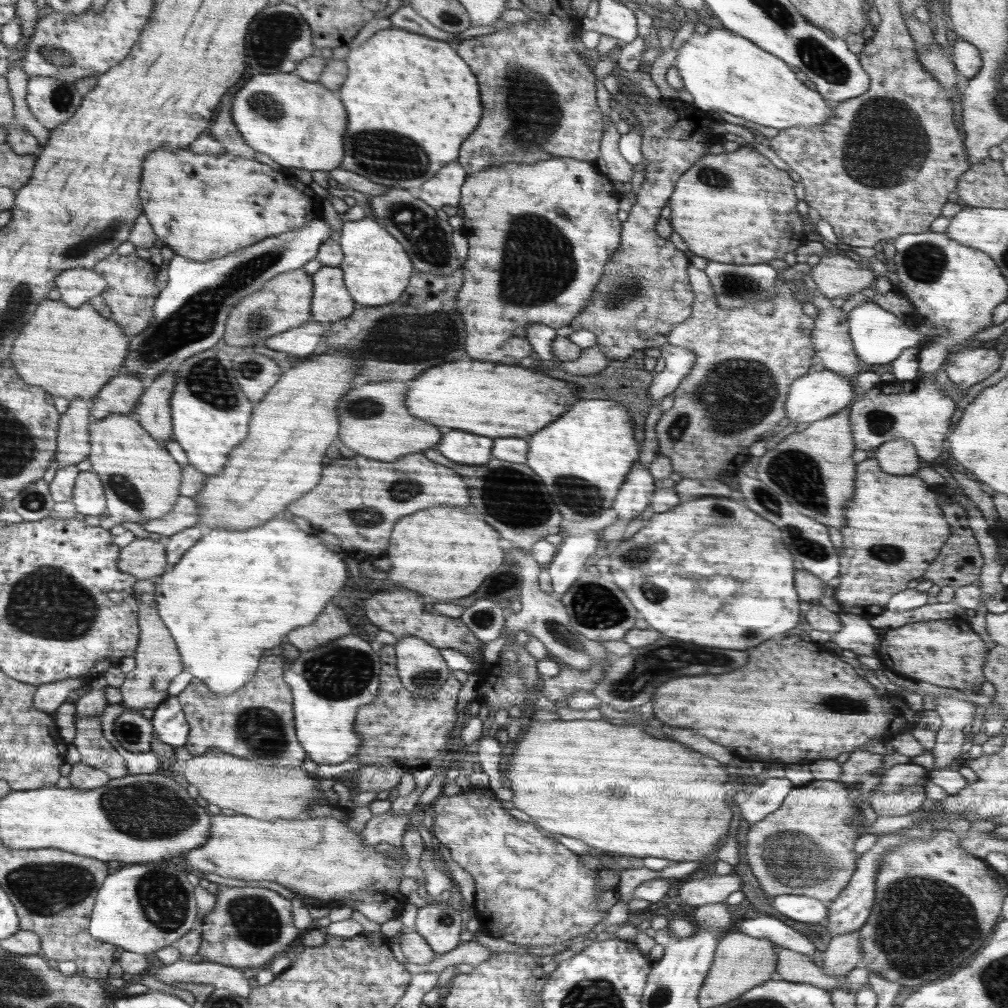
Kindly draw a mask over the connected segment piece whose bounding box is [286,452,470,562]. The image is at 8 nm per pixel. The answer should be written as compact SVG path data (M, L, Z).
M416 452L404 456L396 462L378 462L378 460L368 460L368 458L360 458L360 456L334 460L332 464L328 464L322 470L322 480L318 482L318 486L312 488L302 498L298 498L296 502L292 502L290 506L286 506L286 510L336 534L340 544L353 553L356 559L372 562L381 558L387 551L390 532L392 532L392 526L396 524L396 520L416 512L416 510L430 508L436 504L438 506L440 504L468 506L470 498L468 498L466 484L462 482L462 476L458 476L454 470L440 466L436 462L432 464L422 452Z

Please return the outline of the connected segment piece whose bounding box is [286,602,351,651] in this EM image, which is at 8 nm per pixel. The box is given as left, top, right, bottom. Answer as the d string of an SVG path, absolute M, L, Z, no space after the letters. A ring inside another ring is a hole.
M328 602L322 616L310 626L300 626L286 636L286 643L296 646L300 651L314 650L317 646L328 644L334 639L350 634L350 624L344 612Z

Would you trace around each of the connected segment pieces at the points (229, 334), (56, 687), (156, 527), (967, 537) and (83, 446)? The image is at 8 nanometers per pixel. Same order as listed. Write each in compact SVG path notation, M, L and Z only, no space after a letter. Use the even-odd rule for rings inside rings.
M302 267L277 274L258 292L244 298L231 310L223 334L226 344L250 350L263 348L263 342L274 334L302 326L311 319L313 288L313 278Z
M68 678L39 685L38 692L34 696L34 705L42 711L47 711L48 714L54 713L72 690L82 688L86 683L88 682L80 678Z
M180 496L175 508L166 516L138 523L148 532L162 535L165 540L174 533L179 533L181 530L196 525L199 521L199 509L202 511L204 507L199 508L194 497Z
M945 482L941 485L928 485L936 494L936 500L940 502L940 508L943 510L945 519L951 526L950 538L942 545L938 556L934 562L926 569L923 579L930 580L936 586L951 586L952 588L960 588L969 584L977 584L984 562L982 553L979 549L973 530L968 526L967 512L965 508L956 503L954 499L954 490L948 488Z
M80 398L68 403L68 408L61 413L59 421L58 452L54 458L59 468L77 465L91 453L88 430L92 422L90 404Z

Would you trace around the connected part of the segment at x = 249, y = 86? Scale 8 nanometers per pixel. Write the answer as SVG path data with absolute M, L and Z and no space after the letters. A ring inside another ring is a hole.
M296 73L256 74L249 76L246 84L240 88L233 98L231 105L232 120L237 129L248 143L248 146L286 168L300 170L331 171L340 167L344 156L342 136L346 132L346 110L330 90L318 81L308 82Z

